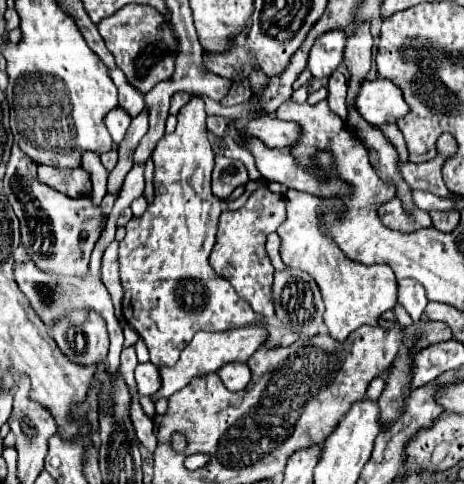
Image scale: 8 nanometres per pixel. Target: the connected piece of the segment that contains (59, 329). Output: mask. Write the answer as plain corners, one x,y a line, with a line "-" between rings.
76,309
74,313
68,313
62,317
62,321
54,321
52,325
52,339
58,343
62,353
80,365
98,365
98,375
104,373
106,355
108,355
108,331
106,321
98,317
98,313
90,313
90,309

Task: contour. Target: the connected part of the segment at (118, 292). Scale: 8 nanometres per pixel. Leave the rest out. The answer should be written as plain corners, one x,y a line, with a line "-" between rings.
112,241
104,255
102,255
102,271
100,271
102,283
106,285
112,301
114,301
115,315
124,328
125,320
122,314
122,285
118,279
118,241

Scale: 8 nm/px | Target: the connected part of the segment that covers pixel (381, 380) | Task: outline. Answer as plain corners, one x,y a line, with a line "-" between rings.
376,377
376,379
372,379
372,383
370,383
370,387
368,387
366,397
368,397
368,399
372,399
372,401
376,401
376,399
382,395
384,385
386,385
386,377

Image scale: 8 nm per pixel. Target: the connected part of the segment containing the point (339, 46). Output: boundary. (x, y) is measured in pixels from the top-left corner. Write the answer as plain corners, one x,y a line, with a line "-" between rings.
330,31
320,35
314,41
308,57
308,69
312,71
312,77
316,79
330,77
344,59
344,45
346,45
344,31

